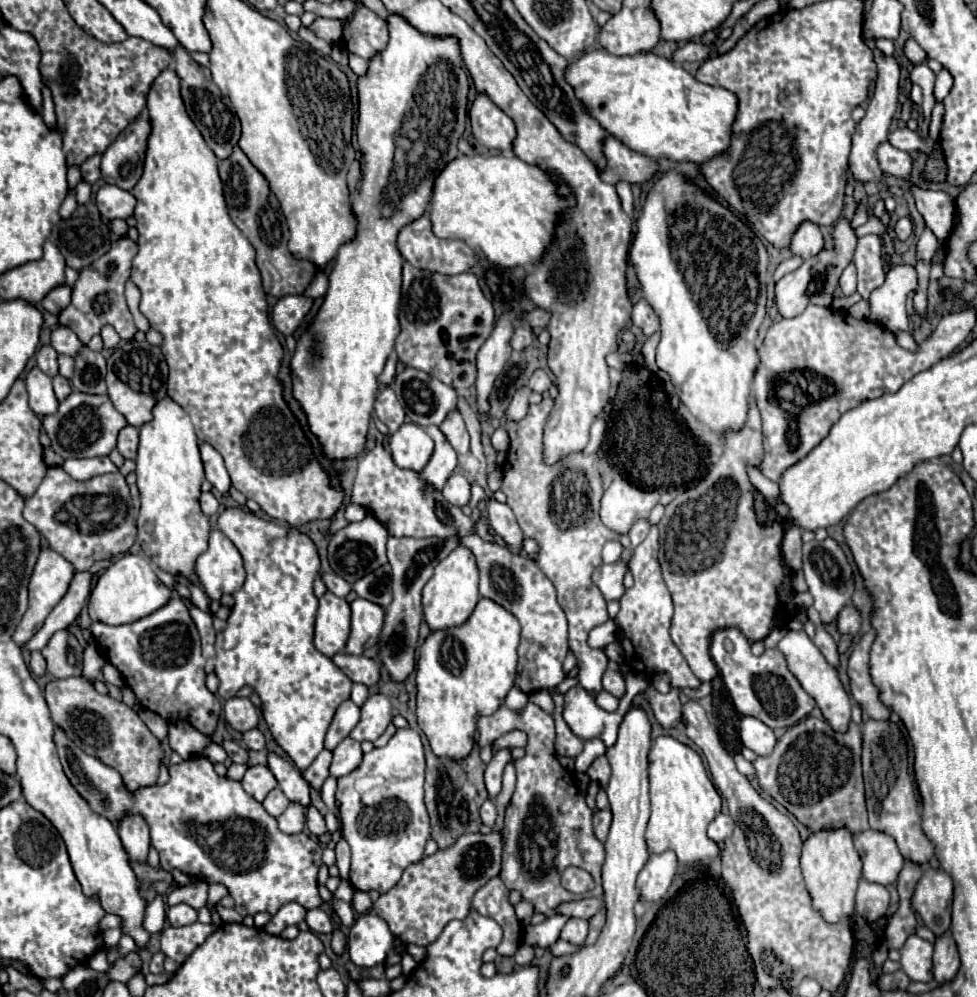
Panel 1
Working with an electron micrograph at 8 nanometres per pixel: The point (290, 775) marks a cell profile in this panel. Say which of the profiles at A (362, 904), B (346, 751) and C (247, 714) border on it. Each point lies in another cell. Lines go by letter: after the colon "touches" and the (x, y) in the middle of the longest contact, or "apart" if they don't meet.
A: apart
B: apart
C: apart

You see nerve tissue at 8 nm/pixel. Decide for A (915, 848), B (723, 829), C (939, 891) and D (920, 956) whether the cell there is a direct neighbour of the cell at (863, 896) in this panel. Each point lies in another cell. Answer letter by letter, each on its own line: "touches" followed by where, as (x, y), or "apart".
A: apart
B: apart
C: apart
D: apart

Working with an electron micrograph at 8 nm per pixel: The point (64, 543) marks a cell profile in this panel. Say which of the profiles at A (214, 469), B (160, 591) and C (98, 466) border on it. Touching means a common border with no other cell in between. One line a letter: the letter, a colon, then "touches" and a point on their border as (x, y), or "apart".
A: apart
B: touches (120, 555)
C: touches (86, 479)

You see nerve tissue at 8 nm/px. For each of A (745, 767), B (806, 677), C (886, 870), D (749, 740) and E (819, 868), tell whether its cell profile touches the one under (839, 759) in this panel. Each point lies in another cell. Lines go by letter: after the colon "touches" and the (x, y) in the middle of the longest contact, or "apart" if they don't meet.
A: touches (755, 769)
B: touches (834, 729)
C: touches (860, 831)
D: touches (773, 749)
E: touches (835, 827)

